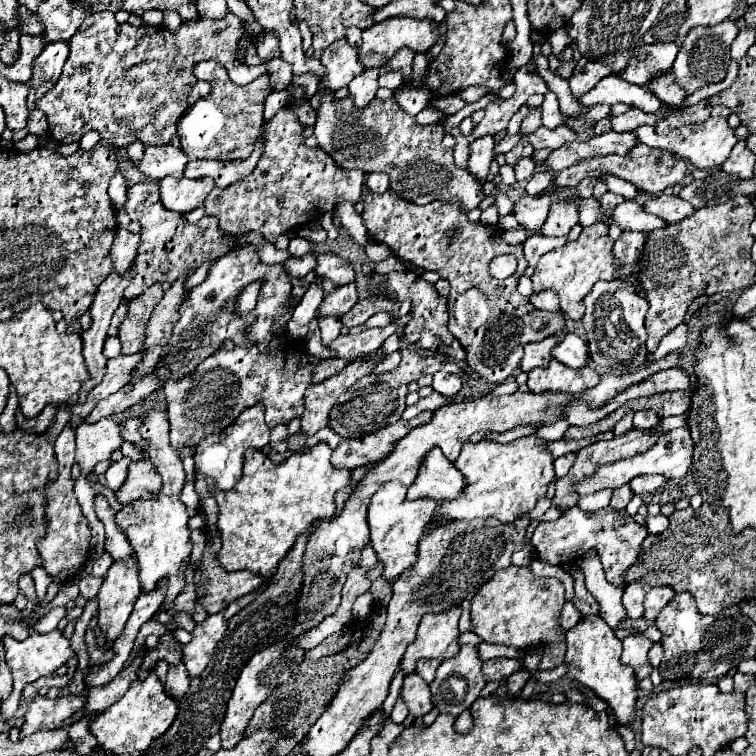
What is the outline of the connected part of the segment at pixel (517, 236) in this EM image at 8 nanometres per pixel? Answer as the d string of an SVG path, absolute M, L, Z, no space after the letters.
M525 228L518 230L504 230L502 232L502 238L512 245L524 243L527 239L527 233Z

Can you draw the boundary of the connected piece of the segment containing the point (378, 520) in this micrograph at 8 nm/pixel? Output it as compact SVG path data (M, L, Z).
M390 481L382 485L368 505L368 525L370 525L370 543L378 553L378 561L384 563L384 577L394 581L398 575L418 559L418 541L430 523L436 509L434 499L408 501L406 485Z

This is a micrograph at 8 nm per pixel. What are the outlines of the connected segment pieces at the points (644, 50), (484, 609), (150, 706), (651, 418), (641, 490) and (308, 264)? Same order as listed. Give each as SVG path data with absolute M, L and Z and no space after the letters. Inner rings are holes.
M654 43L654 45L636 47L632 59L628 61L620 77L626 79L628 83L644 87L658 71L666 71L672 67L676 53L678 47L672 43Z
M510 565L488 583L484 583L472 599L474 633L486 643L512 645L524 651L558 641L560 609L566 603L560 579L536 577L530 567Z
M150 673L148 679L134 681L126 691L126 695L118 703L114 703L114 707L108 707L94 721L90 721L90 731L96 735L98 747L102 747L108 753L116 755L116 753L144 751L150 747L154 739L162 737L168 731L176 713L178 713L176 701L166 695L156 673Z
M638 411L634 413L634 427L636 429L652 429L660 423L660 417L654 411Z
M640 475L638 479L632 479L630 481L630 489L636 495L644 495L644 493L656 491L662 483L666 483L666 479L662 475Z
M306 253L302 257L292 257L284 263L284 269L290 277L306 277L308 273L312 273L316 267L316 255L314 253Z

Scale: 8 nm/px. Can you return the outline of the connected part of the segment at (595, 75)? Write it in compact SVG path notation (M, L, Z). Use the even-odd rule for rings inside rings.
M582 57L576 67L574 67L574 73L569 79L570 89L575 99L579 99L582 93L586 93L588 89L592 89L600 79L604 79L606 75L612 75L614 71L606 65L600 65L598 61L594 59L586 59Z

